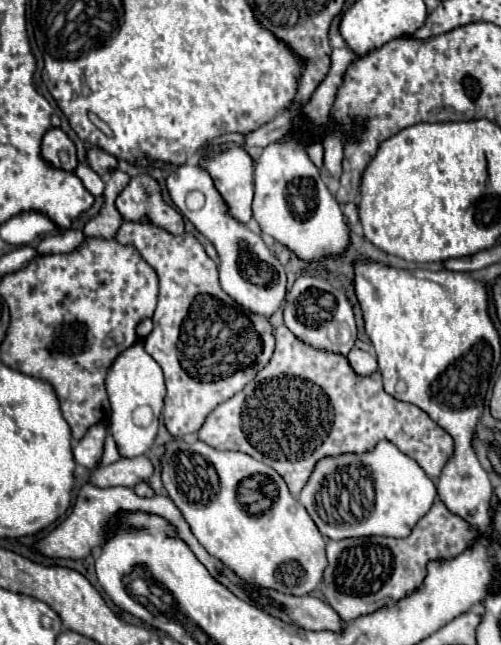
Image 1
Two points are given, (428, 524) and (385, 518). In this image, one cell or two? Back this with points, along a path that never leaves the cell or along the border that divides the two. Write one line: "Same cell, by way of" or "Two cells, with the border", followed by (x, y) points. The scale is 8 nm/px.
Two cells, with the border (327, 540), (338, 541), (344, 538), (364, 536), (407, 538), (412, 533), (412, 528), (418, 523), (418, 520), (430, 510), (437, 497)

